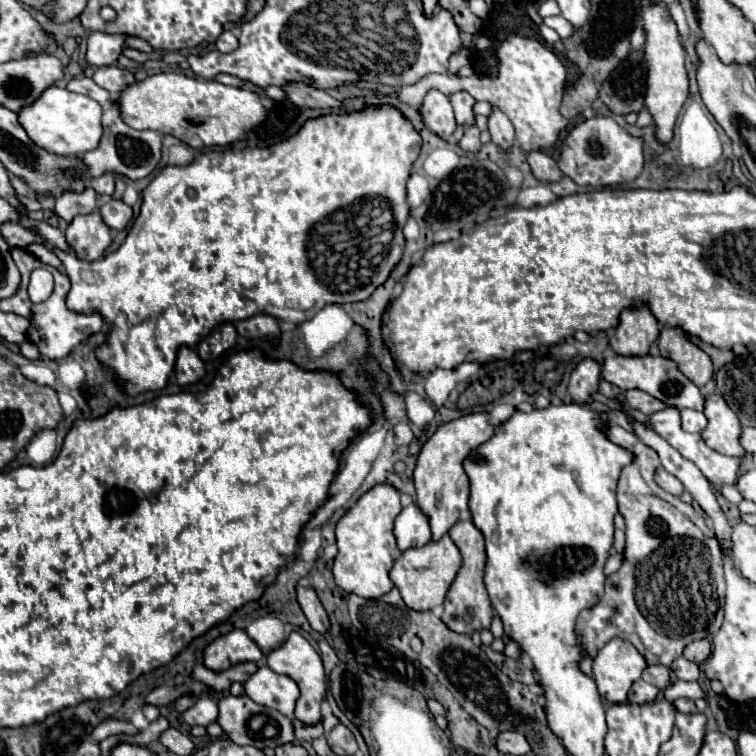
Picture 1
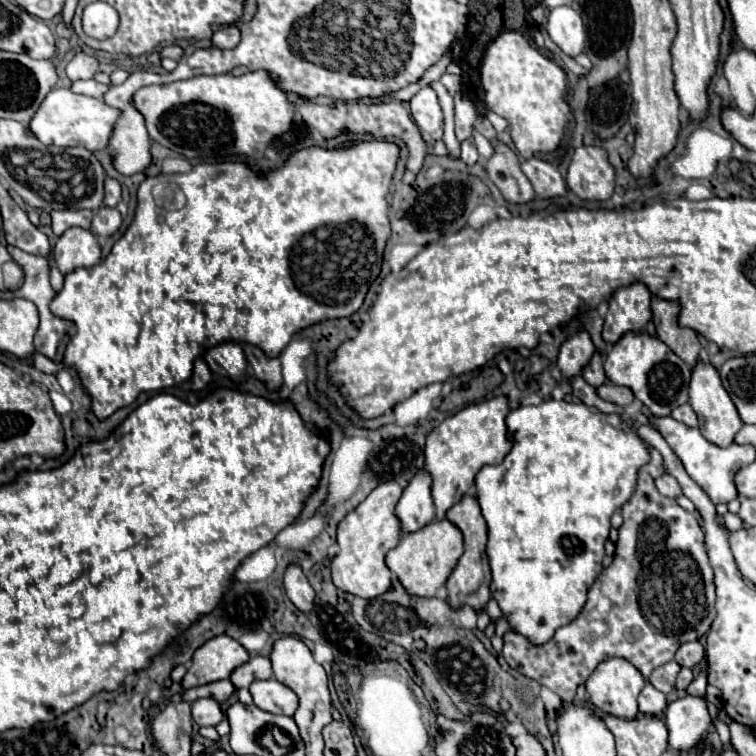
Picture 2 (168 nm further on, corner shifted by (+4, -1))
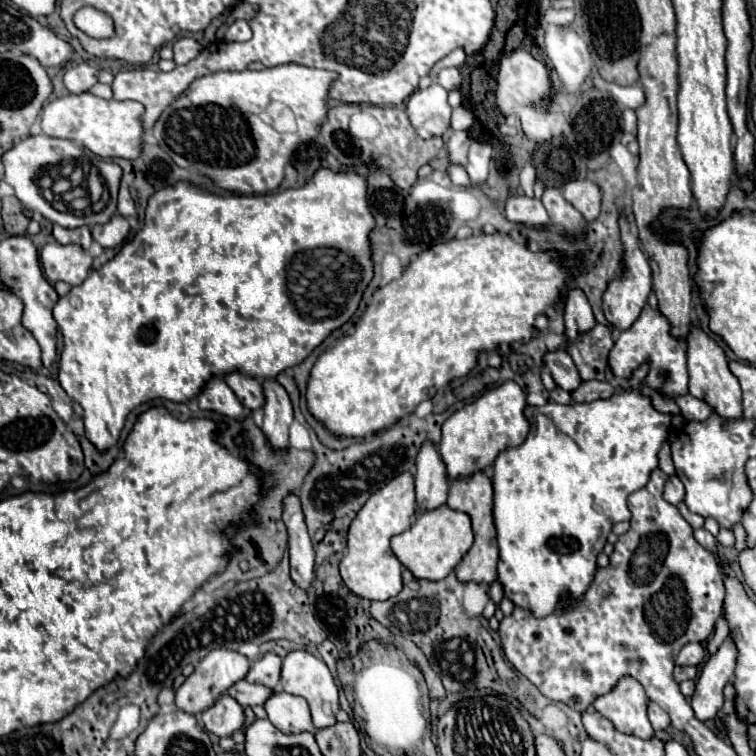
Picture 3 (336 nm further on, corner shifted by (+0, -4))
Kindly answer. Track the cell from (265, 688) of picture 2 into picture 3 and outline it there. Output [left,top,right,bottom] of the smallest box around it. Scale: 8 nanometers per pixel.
[264,691,314,731]

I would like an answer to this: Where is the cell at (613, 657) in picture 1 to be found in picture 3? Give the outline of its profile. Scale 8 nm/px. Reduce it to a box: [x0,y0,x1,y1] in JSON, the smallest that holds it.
[594,675,654,739]

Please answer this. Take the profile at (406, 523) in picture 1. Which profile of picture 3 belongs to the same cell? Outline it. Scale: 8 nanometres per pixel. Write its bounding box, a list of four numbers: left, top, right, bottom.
[416,443,448,513]

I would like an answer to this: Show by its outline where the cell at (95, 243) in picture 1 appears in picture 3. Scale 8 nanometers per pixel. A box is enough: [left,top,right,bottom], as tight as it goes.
[40,243,92,285]

